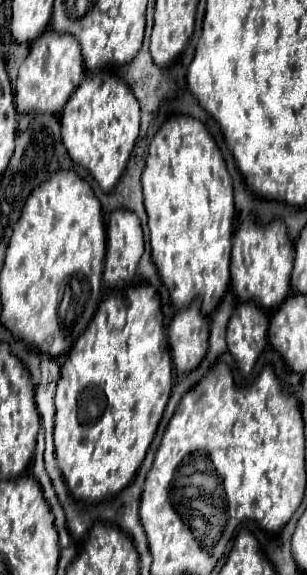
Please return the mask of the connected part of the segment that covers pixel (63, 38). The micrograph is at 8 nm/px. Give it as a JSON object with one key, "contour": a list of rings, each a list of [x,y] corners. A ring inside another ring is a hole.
{"contour":[[[48,26],[46,32],[40,34],[30,44],[30,54],[26,56],[26,60],[18,70],[18,80],[16,80],[18,110],[58,114],[66,104],[66,98],[70,98],[70,94],[78,88],[78,82],[82,78],[84,78],[84,62],[82,62],[78,40],[70,34],[60,34],[52,30],[52,26]]]}

